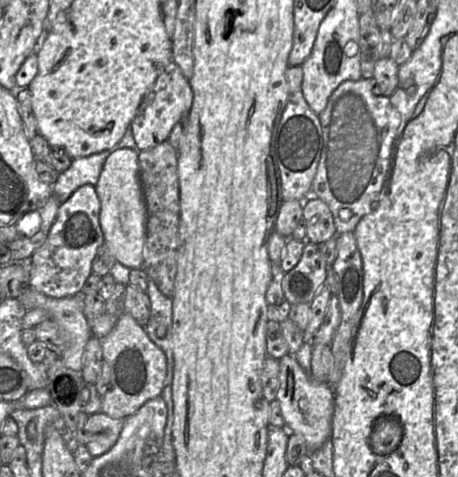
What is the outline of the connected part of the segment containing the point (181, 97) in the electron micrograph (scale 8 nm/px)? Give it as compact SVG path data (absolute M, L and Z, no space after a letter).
M171 61L144 96L130 124L138 150L148 150L166 141L176 123L183 115L190 113L192 104L193 90L190 81L184 77L174 61Z

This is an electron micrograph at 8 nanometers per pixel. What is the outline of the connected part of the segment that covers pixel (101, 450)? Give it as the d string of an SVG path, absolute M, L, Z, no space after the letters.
M103 412L88 416L86 430L89 433L89 441L86 447L93 458L106 453L114 446L122 431L124 420L112 418Z

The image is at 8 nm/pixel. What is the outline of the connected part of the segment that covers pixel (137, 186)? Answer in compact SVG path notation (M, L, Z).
M130 148L112 152L95 185L100 200L100 227L116 260L129 269L142 269L146 239L147 208L139 179L138 151Z

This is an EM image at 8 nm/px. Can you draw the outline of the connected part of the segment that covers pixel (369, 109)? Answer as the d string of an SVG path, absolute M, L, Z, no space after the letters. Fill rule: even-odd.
M373 78L340 84L318 116L323 148L312 192L329 206L338 234L354 232L360 220L375 209L401 118L390 98L380 95Z

